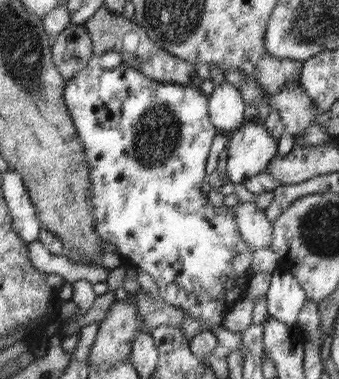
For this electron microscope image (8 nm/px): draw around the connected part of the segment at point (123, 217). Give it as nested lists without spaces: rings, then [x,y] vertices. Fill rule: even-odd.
[[[93,61],[85,68],[75,74],[70,80],[66,80],[65,91],[65,107],[69,109],[69,115],[73,120],[73,125],[77,129],[77,135],[83,151],[87,157],[89,180],[91,183],[91,203],[93,203],[93,219],[96,223],[96,233],[98,237],[105,242],[112,243],[117,246],[117,253],[131,265],[149,273],[158,286],[158,297],[160,300],[181,309],[184,313],[191,315],[200,323],[207,324],[207,329],[211,330],[213,326],[224,326],[224,318],[231,307],[231,303],[237,297],[229,297],[225,299],[225,293],[231,291],[233,287],[237,287],[237,279],[247,281],[247,271],[251,265],[251,253],[253,247],[244,243],[237,230],[237,223],[234,221],[232,207],[217,207],[217,209],[203,209],[207,205],[208,199],[201,195],[201,183],[205,177],[205,161],[209,157],[210,147],[214,137],[219,133],[217,126],[210,117],[209,103],[210,99],[206,94],[195,86],[177,85],[171,83],[163,83],[153,81],[150,77],[139,73],[137,69],[129,67],[129,65],[121,64],[115,69],[103,69],[99,63]]]

